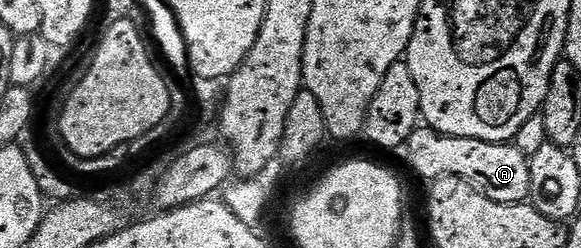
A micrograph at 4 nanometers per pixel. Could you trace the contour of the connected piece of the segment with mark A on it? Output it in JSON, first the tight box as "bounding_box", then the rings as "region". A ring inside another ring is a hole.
{"bounding_box":[405,127,530,203],"region":[[[419,127],[406,141],[405,153],[415,175],[423,177],[426,183],[433,183],[440,177],[455,177],[464,179],[464,183],[496,203],[526,203],[530,200],[530,159],[513,143],[444,135],[429,127]]]}

